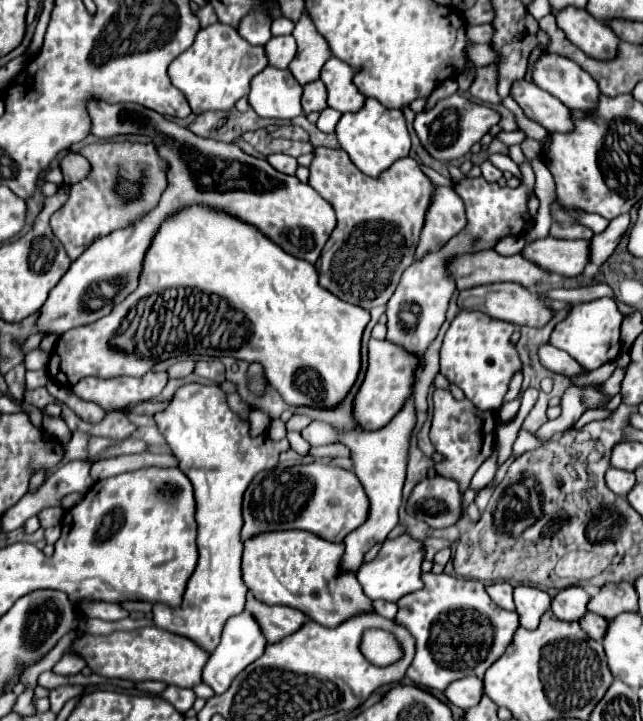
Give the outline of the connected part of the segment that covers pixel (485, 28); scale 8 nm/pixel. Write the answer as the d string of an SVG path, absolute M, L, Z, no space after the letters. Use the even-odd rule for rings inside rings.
M479 24L479 26L471 26L467 28L467 36L473 38L475 44L491 44L493 42L493 24Z

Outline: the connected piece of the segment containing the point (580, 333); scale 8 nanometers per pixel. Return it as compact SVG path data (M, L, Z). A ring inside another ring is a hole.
M599 298L591 302L573 304L569 316L557 324L557 328L551 334L551 344L559 350L565 350L571 358L575 358L585 370L595 370L603 366L605 362L611 362L619 354L619 326L621 326L623 314L617 308L617 302L613 298Z

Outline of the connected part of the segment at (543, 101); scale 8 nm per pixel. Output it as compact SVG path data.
M519 80L511 88L511 96L523 108L525 116L539 122L549 134L553 132L571 132L573 130L573 114L561 100L549 96L549 92L537 88L533 82Z

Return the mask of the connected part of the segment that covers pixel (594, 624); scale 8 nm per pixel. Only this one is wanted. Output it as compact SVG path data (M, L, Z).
M587 612L579 624L593 640L601 640L601 636L605 636L605 628L609 628L609 620L605 620L603 616L597 616L593 612Z

